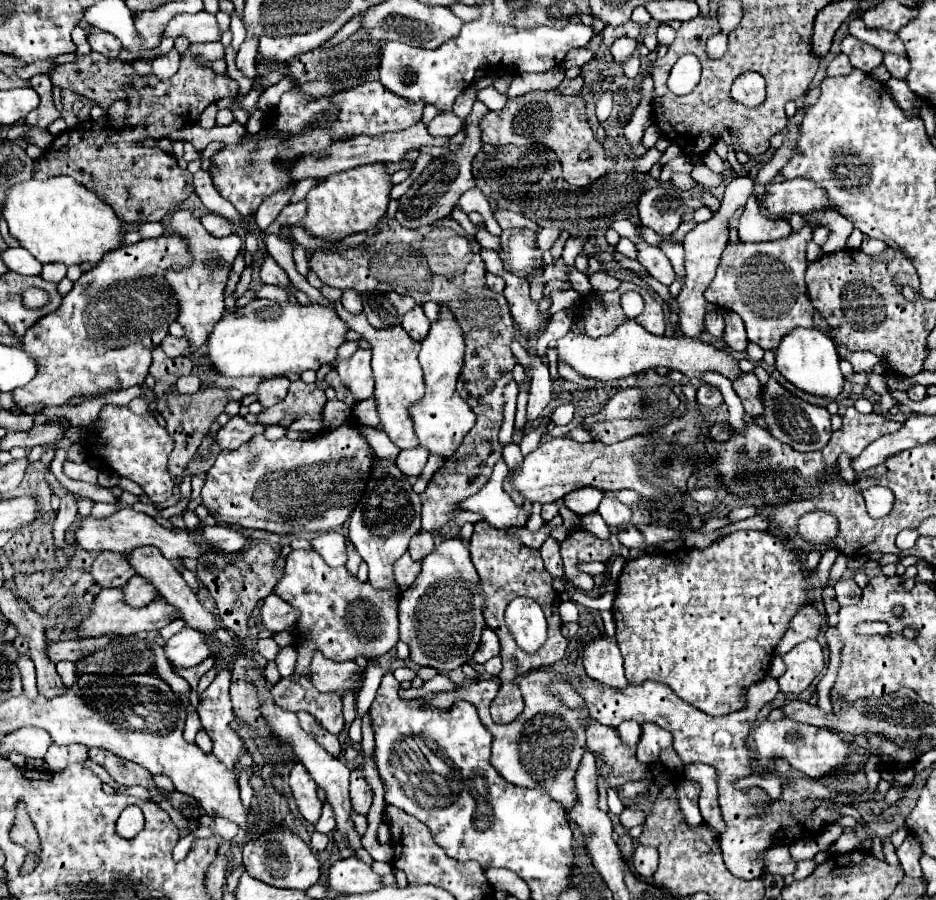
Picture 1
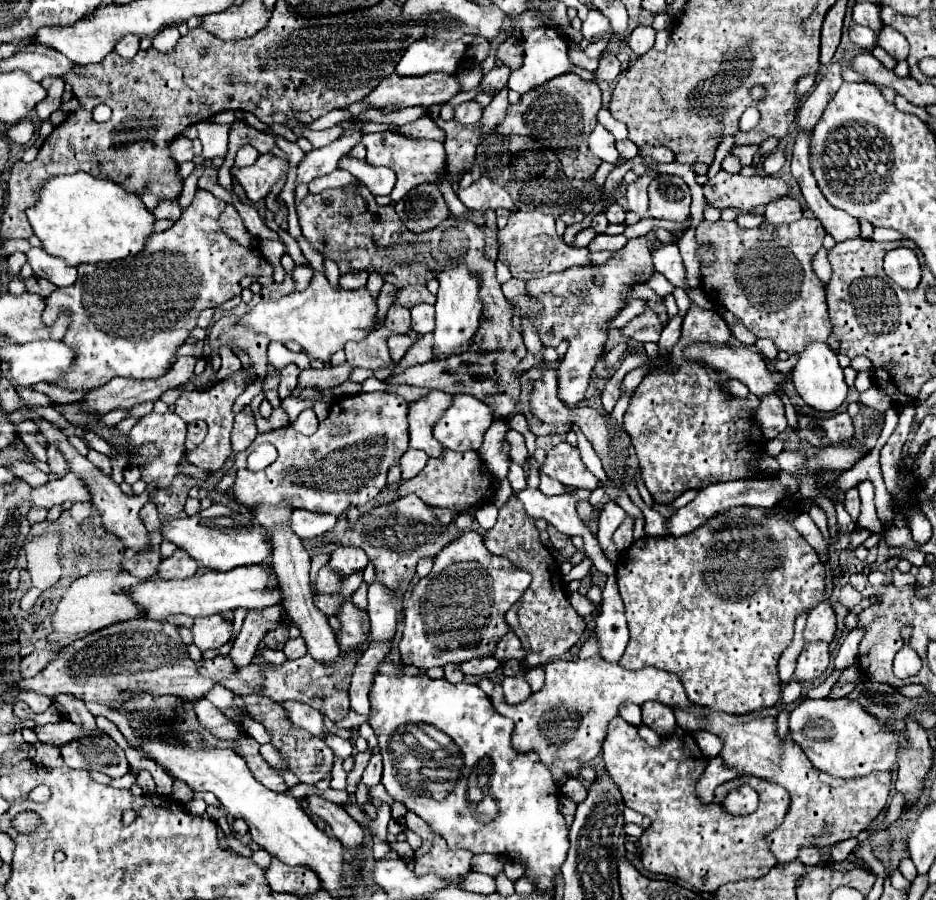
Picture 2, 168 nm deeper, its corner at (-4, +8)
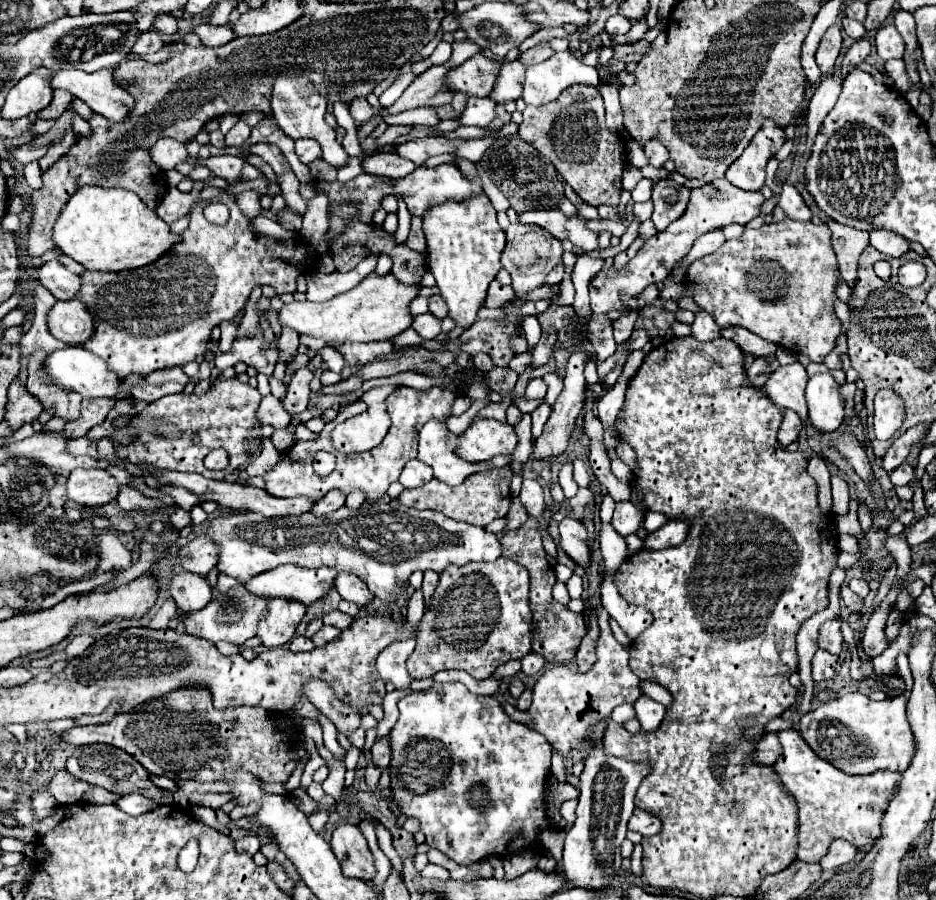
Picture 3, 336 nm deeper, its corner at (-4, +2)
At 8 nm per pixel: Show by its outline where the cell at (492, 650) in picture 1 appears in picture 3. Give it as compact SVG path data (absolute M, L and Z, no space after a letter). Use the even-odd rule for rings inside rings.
M528 652L526 656L522 656L520 662L522 662L522 672L524 674L538 674L544 668L544 664L546 664L544 658L536 656L534 652Z

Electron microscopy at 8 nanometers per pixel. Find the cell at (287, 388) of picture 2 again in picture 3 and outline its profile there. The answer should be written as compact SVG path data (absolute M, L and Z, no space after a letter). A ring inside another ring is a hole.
M300 368L294 372L290 384L288 384L288 394L286 398L282 400L284 404L284 410L290 414L290 416L296 416L300 412L306 410L308 406L308 396L310 396L310 380L314 378L314 374L308 370L308 368Z

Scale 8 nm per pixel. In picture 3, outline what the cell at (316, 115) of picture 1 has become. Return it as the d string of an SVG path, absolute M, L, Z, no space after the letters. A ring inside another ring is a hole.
M482 52L466 60L464 64L452 68L444 82L454 88L454 92L462 92L468 98L470 96L486 96L492 90L492 80L496 78L498 66L494 66L494 60Z

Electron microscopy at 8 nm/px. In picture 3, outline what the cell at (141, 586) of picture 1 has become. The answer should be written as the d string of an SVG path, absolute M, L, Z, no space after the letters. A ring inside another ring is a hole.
M204 536L180 546L178 562L186 572L206 576L216 566L216 544L204 540Z

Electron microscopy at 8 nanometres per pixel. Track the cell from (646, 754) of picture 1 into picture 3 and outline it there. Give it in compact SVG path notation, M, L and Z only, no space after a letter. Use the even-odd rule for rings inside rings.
M640 696L640 700L636 700L634 708L636 708L636 718L642 724L644 732L654 732L666 716L666 708L648 696Z

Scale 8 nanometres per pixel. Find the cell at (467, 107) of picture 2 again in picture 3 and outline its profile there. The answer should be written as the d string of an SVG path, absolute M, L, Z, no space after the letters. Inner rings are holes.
M472 98L468 100L462 116L460 116L460 124L462 126L478 126L478 128L486 128L492 120L494 120L494 102L488 98Z

